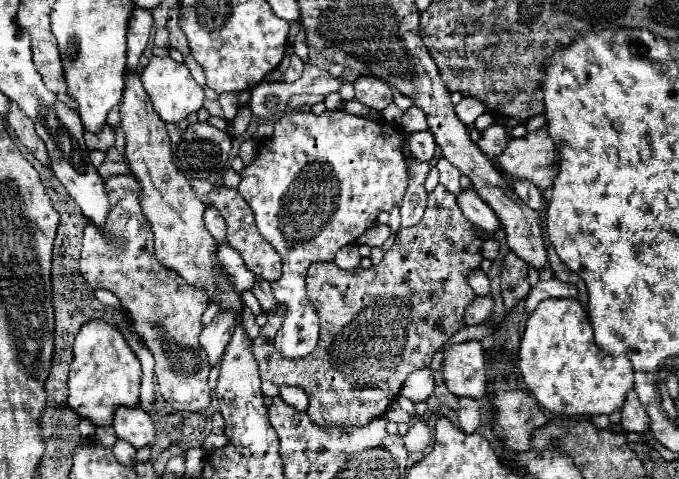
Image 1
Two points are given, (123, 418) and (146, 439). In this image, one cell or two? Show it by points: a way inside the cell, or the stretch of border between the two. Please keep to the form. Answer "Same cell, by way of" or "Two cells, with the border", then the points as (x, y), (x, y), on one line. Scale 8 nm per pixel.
Same cell, by way of (135, 427)

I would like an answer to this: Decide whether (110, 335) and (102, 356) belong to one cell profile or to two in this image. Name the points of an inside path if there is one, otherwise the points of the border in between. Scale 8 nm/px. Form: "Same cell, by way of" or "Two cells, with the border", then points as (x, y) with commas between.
Same cell, by way of (104, 344)

